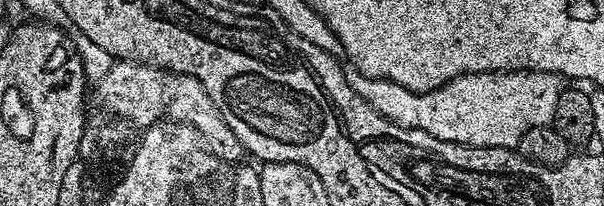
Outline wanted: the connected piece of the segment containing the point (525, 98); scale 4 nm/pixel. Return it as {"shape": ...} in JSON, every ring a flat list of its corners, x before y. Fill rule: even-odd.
{"shape":[[347,70,347,79,381,116,410,130,429,132,437,140,466,146,518,147,521,136,534,126,550,126,557,112,557,100,565,89,565,79,553,72,508,70,497,74,462,74,450,78,441,88,418,94,401,88,387,78,370,78,359,70]]}

